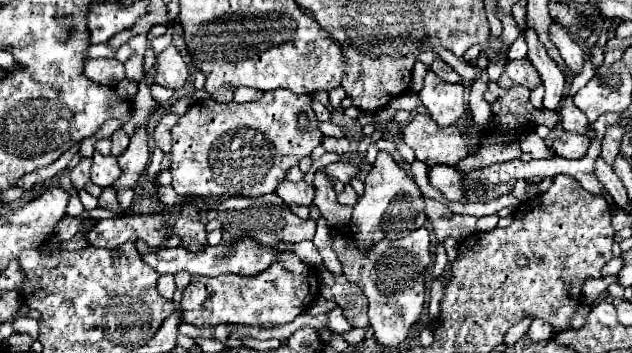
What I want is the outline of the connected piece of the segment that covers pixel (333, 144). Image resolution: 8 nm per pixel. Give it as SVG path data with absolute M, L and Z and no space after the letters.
M324 136L322 146L326 148L326 152L334 152L334 154L342 156L342 146L350 146L350 144L348 144L346 138L328 138L328 136Z

